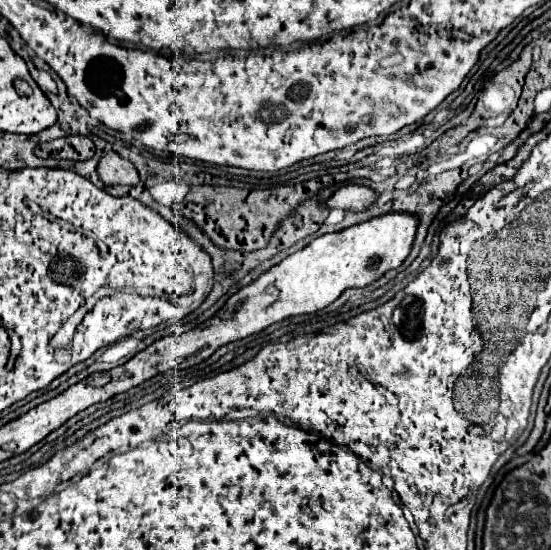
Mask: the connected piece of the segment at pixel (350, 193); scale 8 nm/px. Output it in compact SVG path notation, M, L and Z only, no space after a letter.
M347 184L347 186L341 186L327 200L327 206L329 208L343 208L343 210L361 212L361 210L369 208L375 202L375 198L377 198L377 194L371 188L359 186L359 184Z

